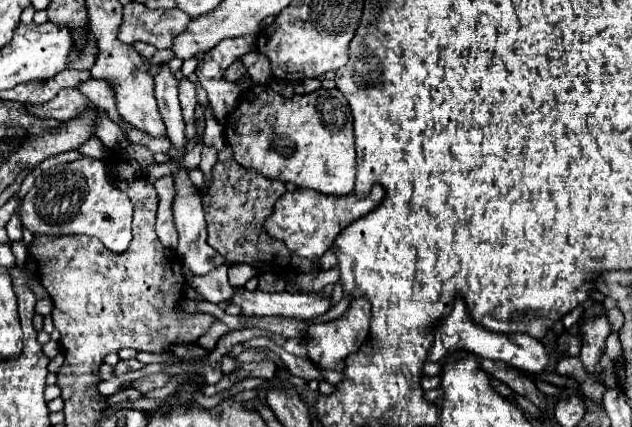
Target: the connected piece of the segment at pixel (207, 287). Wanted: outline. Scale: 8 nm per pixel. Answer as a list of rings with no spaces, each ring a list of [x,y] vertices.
[[[221,265],[203,277],[193,277],[191,287],[211,303],[225,303],[231,299],[233,287],[227,283],[227,267]]]

